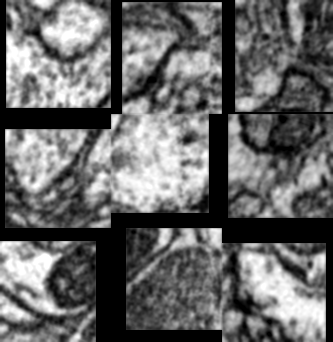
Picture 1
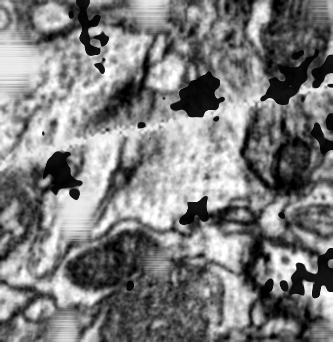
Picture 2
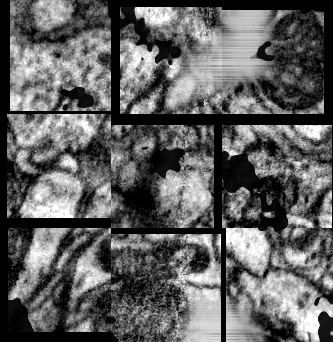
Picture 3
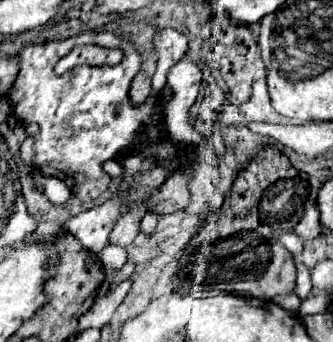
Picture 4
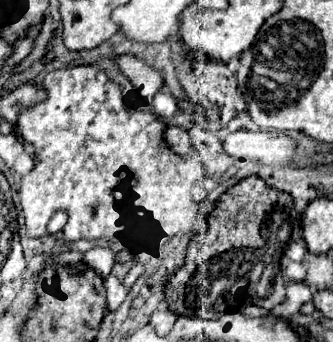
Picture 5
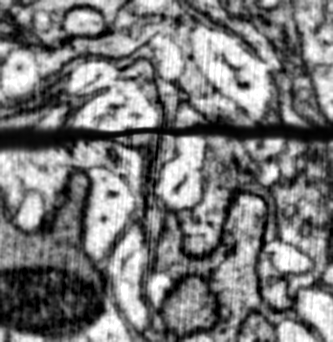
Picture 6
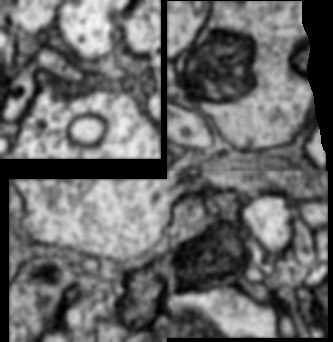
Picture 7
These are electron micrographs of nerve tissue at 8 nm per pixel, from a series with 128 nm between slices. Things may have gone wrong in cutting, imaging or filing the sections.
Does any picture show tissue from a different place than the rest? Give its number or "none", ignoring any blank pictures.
6

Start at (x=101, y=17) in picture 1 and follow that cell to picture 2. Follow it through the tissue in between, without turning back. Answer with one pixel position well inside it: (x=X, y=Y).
(x=54, y=18)

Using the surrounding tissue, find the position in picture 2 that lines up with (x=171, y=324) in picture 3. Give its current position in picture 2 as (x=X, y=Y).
(x=205, y=310)

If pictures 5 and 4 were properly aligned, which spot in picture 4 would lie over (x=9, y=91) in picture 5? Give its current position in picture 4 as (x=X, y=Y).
(x=28, y=52)

